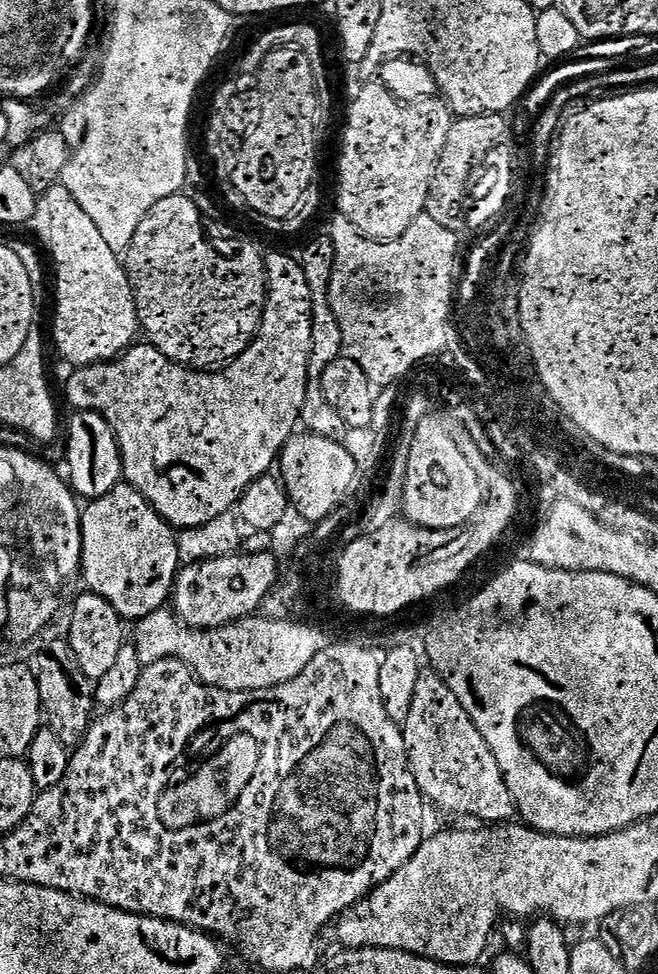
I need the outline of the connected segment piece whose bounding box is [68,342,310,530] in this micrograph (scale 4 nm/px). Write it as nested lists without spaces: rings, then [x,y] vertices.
[[[140,342],[129,348],[123,356],[116,357],[115,360],[77,367],[73,371],[76,373],[68,380],[68,400],[73,404],[73,409],[100,413],[115,429],[118,449],[120,448],[121,454],[124,455],[122,458],[123,479],[147,497],[160,516],[180,530],[183,528],[203,529],[210,522],[217,520],[219,516],[228,516],[231,508],[243,497],[244,491],[255,480],[273,471],[274,465],[279,461],[280,453],[287,447],[294,435],[292,420],[296,420],[296,412],[305,412],[300,409],[300,400],[310,400],[310,392],[304,389],[304,384],[276,384],[276,380],[284,376],[284,372],[280,372],[280,364],[284,364],[280,356],[241,356],[223,370],[189,370],[184,365],[175,364],[173,360],[166,358],[166,354],[159,352],[150,342]]]

